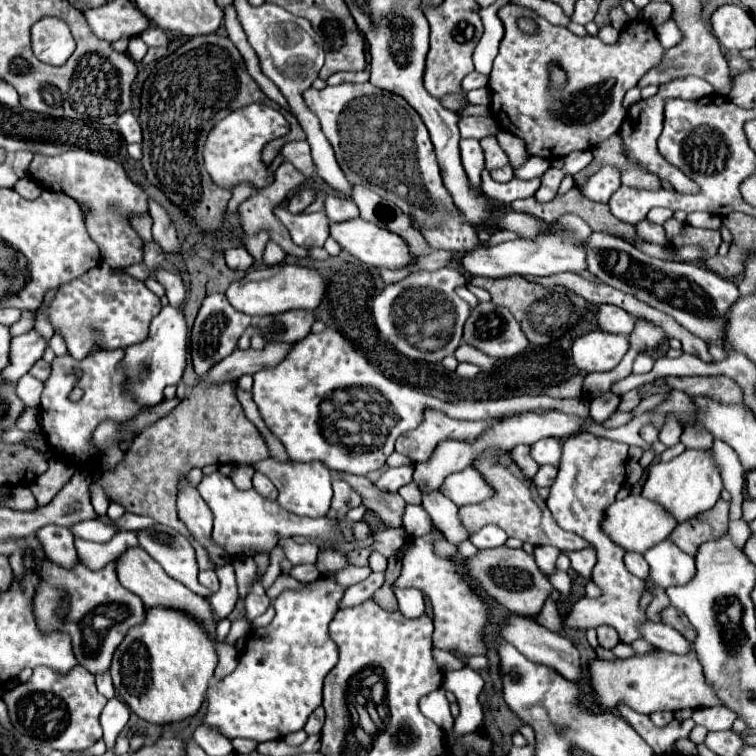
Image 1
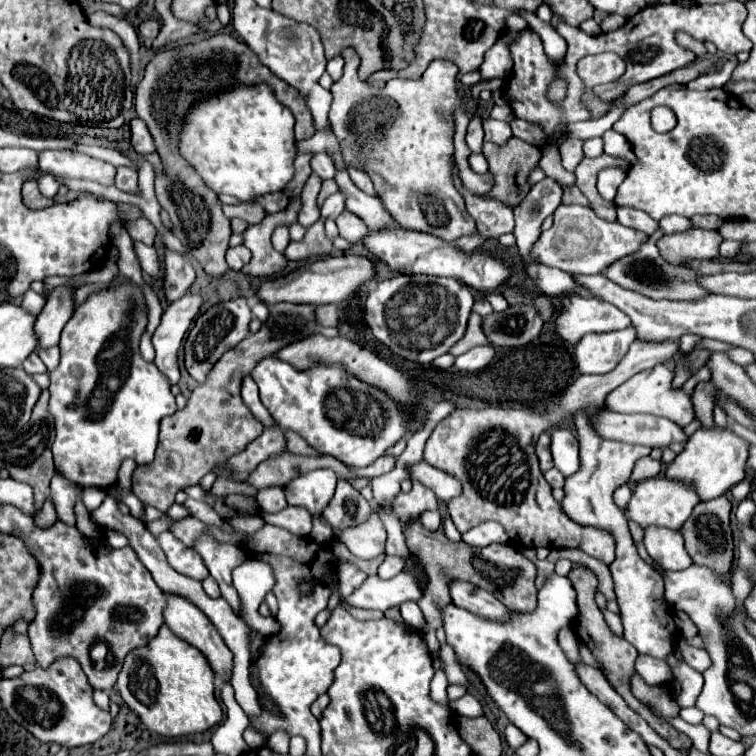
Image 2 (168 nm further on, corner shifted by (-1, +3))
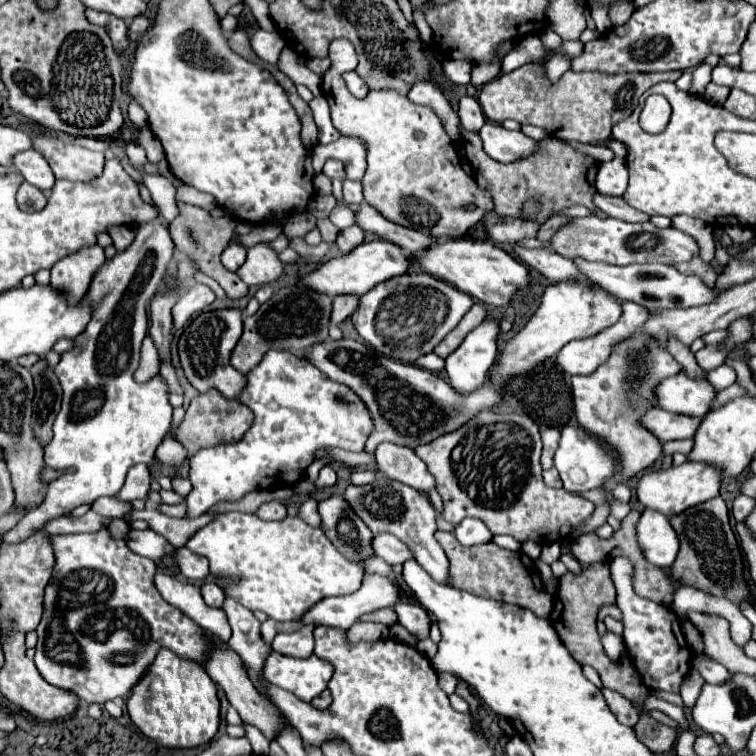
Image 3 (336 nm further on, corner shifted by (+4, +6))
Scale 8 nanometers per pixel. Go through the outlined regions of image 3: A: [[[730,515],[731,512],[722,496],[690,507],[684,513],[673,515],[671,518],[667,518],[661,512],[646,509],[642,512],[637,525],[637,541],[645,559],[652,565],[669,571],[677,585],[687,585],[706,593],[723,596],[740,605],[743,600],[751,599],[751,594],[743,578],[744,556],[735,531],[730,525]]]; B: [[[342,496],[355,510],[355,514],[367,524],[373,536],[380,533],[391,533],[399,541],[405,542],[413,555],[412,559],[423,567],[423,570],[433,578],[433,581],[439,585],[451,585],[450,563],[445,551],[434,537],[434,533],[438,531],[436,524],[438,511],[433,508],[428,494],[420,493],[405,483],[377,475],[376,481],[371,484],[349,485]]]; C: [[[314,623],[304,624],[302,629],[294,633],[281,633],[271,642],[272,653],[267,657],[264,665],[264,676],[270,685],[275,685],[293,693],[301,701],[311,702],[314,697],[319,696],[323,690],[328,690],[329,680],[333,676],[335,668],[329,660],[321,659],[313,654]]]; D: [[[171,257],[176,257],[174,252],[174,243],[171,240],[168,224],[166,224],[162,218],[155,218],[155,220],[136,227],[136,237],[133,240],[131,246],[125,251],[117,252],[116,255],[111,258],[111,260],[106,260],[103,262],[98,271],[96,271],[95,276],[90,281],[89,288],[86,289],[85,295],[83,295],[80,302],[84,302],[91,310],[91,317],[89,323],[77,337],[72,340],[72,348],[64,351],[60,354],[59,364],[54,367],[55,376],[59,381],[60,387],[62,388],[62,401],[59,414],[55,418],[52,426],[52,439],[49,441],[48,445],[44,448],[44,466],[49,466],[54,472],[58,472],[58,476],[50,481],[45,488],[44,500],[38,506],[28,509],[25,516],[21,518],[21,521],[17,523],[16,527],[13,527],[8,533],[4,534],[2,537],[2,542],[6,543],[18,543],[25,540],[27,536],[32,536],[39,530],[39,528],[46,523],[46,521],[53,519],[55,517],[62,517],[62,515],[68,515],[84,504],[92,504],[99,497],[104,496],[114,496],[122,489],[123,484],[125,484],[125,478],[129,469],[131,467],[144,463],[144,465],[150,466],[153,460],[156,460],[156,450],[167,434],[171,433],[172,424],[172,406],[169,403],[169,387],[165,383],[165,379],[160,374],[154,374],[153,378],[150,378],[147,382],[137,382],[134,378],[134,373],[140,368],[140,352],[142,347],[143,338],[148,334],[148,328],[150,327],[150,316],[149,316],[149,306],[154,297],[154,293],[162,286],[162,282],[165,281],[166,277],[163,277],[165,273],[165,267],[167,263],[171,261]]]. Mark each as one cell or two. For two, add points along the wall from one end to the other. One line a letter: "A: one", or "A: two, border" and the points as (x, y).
A: two, border (670, 518), (669, 522), (677, 535), (679, 547), (676, 558), (670, 565), (669, 570)
B: one
C: two, border (272, 652), (277, 651), (298, 657), (312, 654)
D: one

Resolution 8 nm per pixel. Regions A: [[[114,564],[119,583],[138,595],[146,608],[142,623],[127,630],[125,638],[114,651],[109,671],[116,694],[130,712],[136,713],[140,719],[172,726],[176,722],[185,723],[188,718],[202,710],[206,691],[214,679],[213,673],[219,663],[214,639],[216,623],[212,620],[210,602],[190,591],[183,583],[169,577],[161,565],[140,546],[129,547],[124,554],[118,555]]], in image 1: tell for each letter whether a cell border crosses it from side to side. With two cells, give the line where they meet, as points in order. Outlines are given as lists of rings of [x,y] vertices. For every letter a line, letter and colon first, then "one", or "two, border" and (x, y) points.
A: two, border (146, 608), (155, 605), (168, 605), (183, 609), (188, 614), (196, 617), (213, 638)

